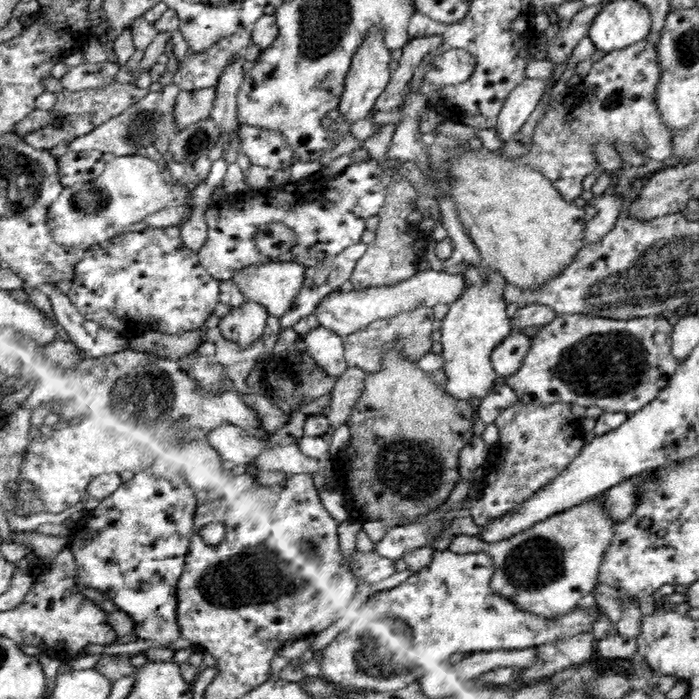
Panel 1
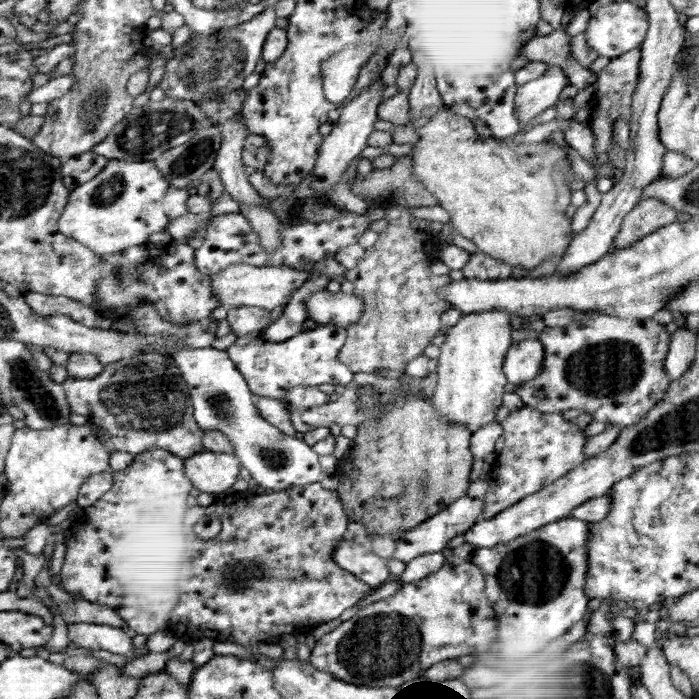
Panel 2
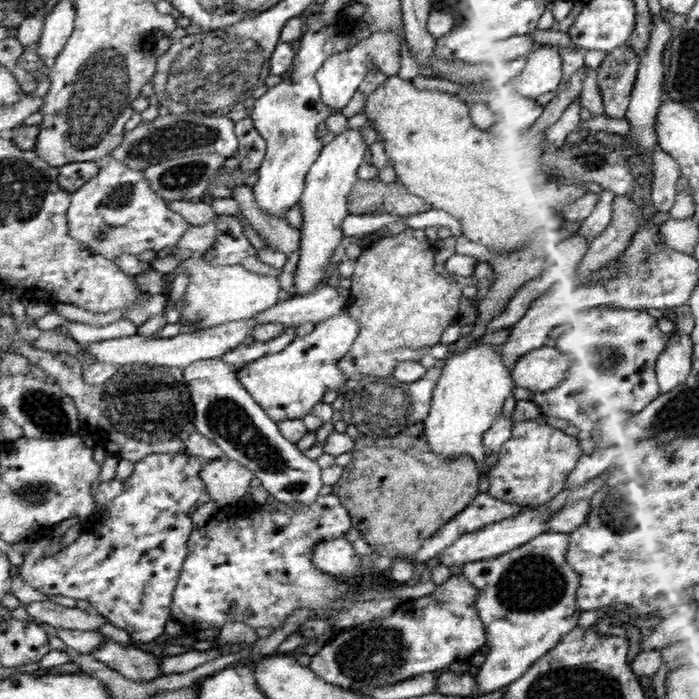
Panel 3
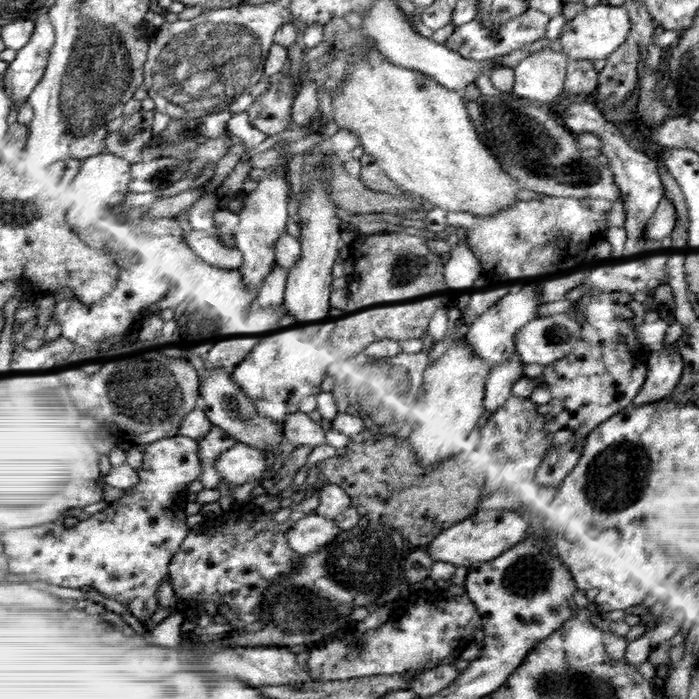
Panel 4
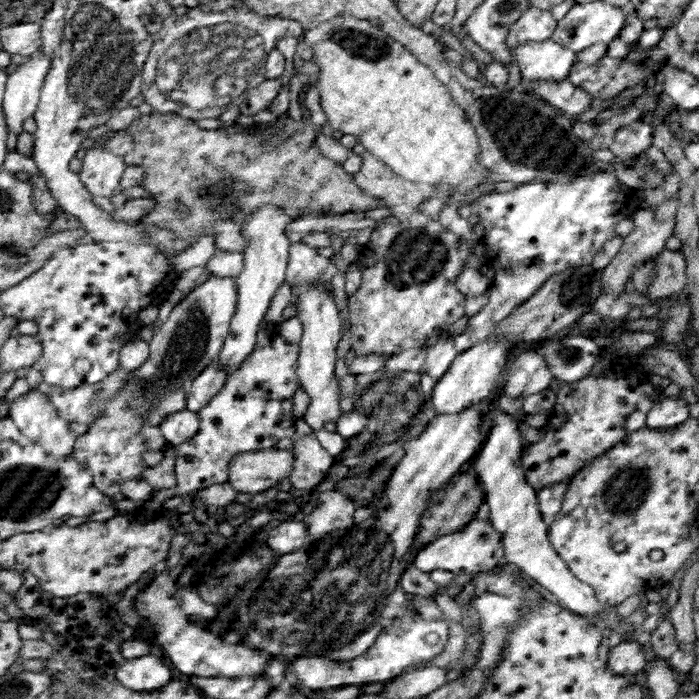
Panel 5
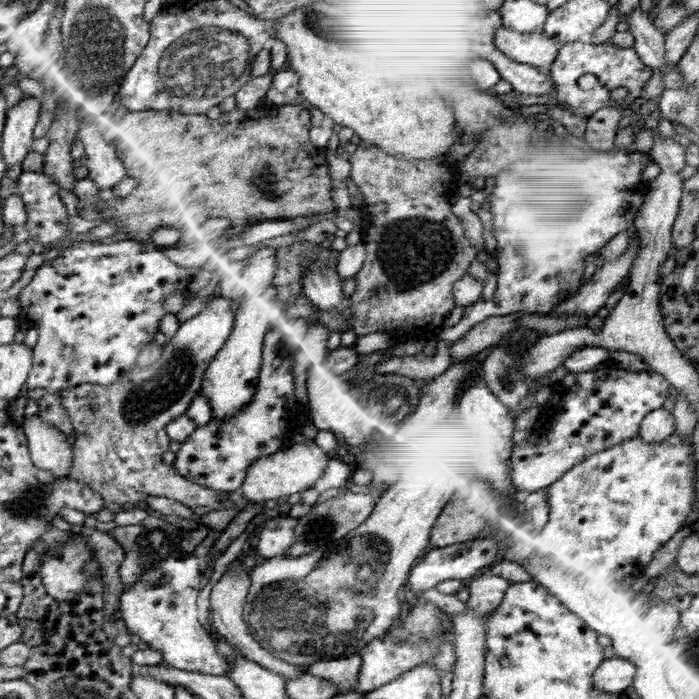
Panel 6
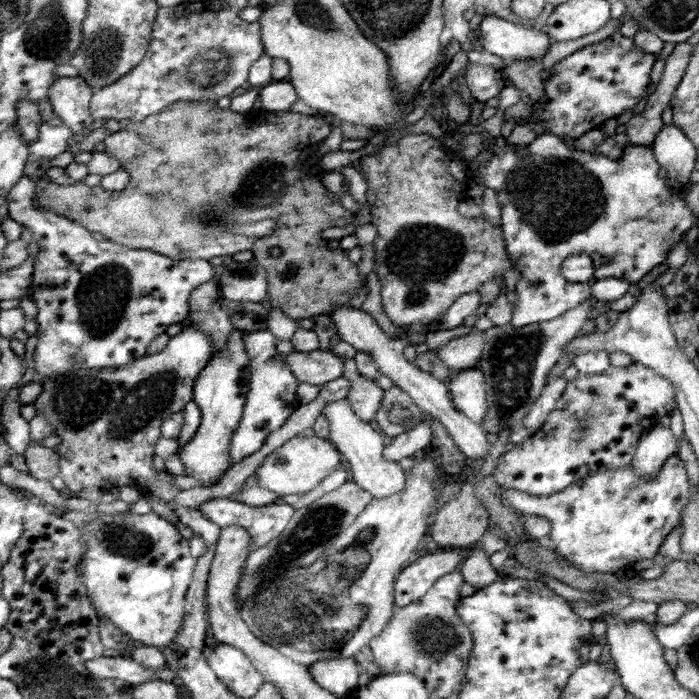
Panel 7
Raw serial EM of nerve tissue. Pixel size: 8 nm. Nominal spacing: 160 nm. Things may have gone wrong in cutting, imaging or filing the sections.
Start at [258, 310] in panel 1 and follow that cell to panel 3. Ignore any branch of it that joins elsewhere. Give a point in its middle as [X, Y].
[289, 384]

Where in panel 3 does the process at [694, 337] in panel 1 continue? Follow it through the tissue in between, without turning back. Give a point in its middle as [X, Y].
[673, 368]

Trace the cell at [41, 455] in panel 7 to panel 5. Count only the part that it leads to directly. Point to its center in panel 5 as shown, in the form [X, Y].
[35, 416]

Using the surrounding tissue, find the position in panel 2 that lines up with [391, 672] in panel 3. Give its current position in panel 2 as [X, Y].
[389, 665]

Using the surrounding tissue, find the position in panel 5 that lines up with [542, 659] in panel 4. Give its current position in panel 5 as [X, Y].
[537, 659]

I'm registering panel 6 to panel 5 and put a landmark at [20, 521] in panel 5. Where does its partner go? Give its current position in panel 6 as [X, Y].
[25, 526]

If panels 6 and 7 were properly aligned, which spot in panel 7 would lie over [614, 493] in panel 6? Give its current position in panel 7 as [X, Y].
[619, 498]

